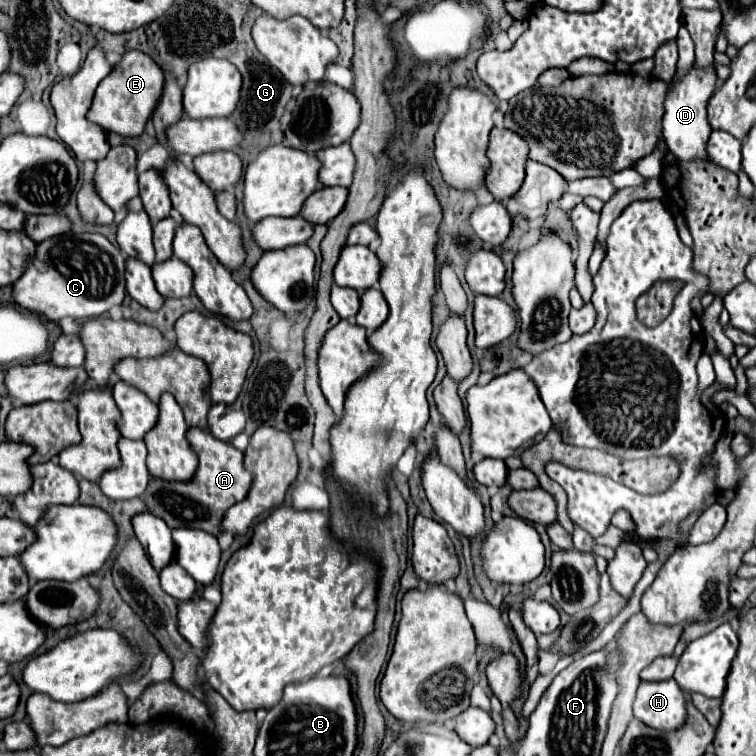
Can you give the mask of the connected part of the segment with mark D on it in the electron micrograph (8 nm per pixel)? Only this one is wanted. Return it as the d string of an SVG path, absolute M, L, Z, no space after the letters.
M689 68L687 76L677 84L677 88L667 96L665 100L665 116L663 116L663 136L671 150L671 154L679 162L711 162L707 154L707 140L711 134L711 126L707 122L707 100L715 92L715 70L711 72L695 72L695 68Z

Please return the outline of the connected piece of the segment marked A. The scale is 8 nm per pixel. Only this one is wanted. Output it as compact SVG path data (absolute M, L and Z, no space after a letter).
M189 428L187 440L199 458L197 472L187 482L167 482L149 476L145 490L145 506L151 514L167 522L169 528L197 528L219 534L219 524L229 506L243 500L251 486L251 474L243 468L243 452L229 442L221 442L203 428Z

